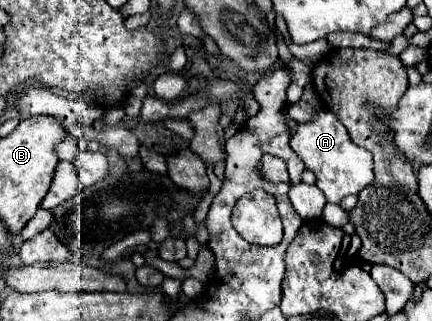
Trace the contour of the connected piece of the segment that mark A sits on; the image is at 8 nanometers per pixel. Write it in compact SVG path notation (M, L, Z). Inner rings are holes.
M323 108L311 122L297 126L295 136L291 138L291 148L303 160L305 168L315 174L315 186L331 204L341 204L349 194L357 196L373 182L373 156L351 142L345 126L327 108Z

